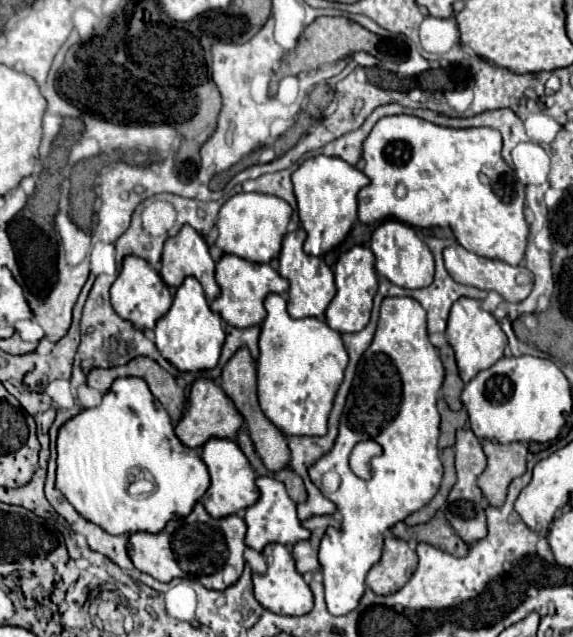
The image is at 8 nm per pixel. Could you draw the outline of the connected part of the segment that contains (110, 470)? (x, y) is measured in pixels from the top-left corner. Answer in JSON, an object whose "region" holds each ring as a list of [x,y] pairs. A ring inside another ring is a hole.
{"region":[[[127,376],[117,378],[109,392],[103,394],[103,402],[97,408],[81,410],[59,428],[57,436],[57,488],[73,504],[73,508],[89,522],[101,526],[109,534],[151,532],[157,534],[173,518],[187,516],[193,506],[209,488],[209,472],[199,454],[187,448],[173,432],[167,410],[153,398],[143,378]],[[131,468],[147,470],[153,476],[153,492],[147,498],[135,498],[127,492]]]}

